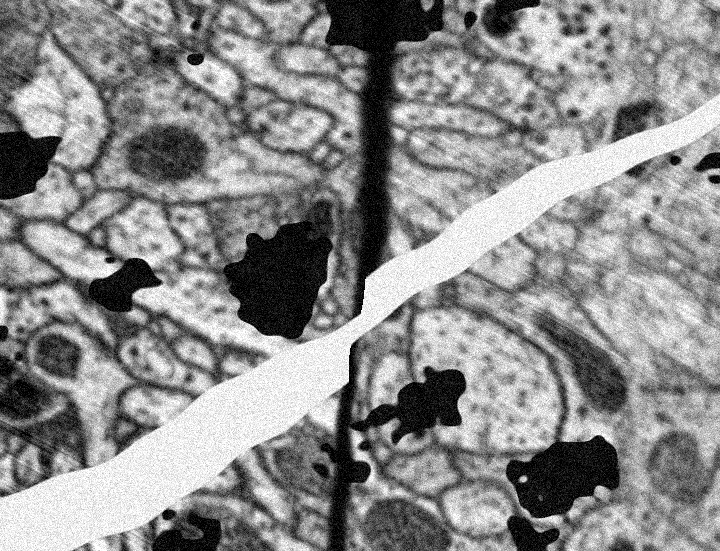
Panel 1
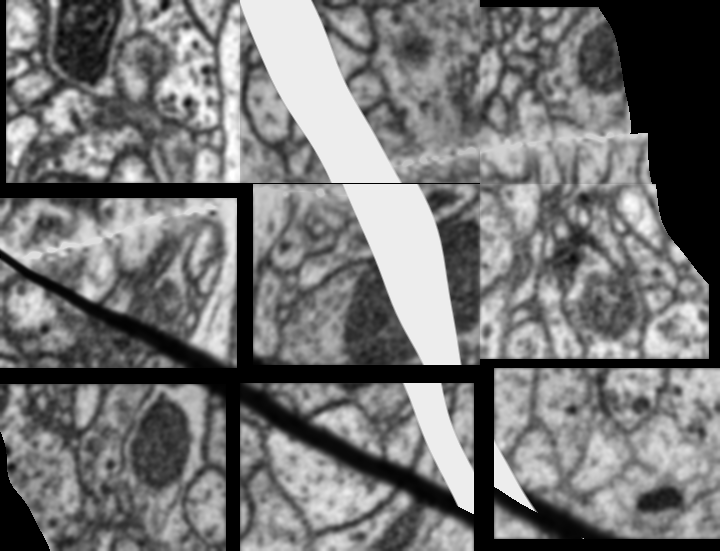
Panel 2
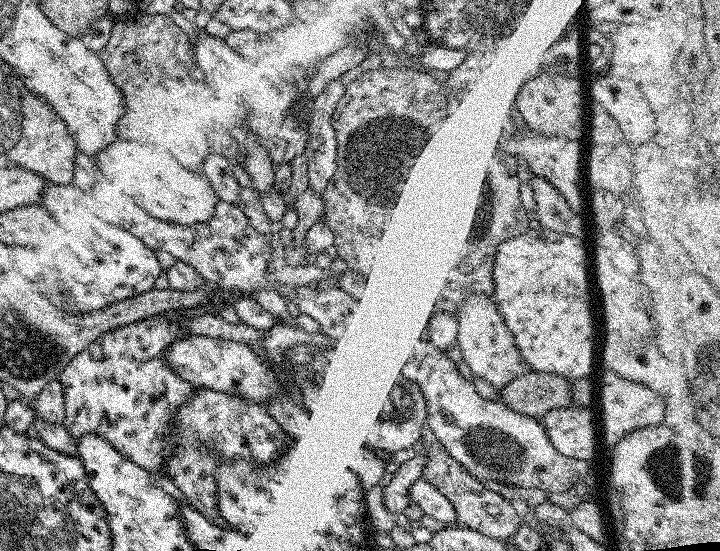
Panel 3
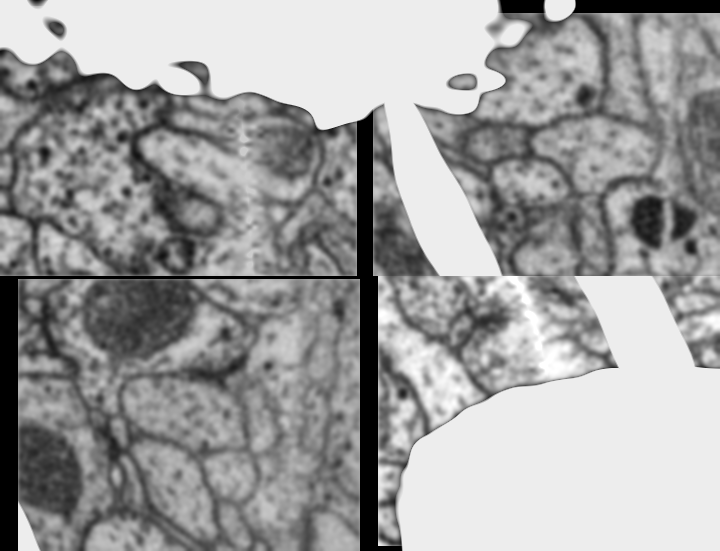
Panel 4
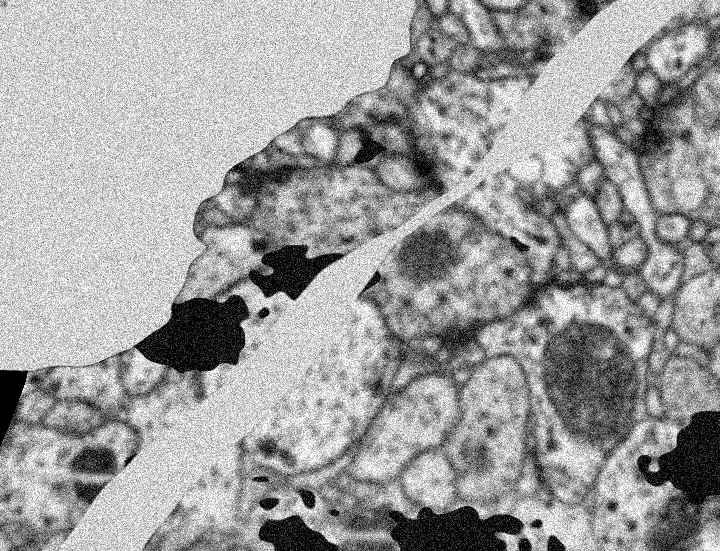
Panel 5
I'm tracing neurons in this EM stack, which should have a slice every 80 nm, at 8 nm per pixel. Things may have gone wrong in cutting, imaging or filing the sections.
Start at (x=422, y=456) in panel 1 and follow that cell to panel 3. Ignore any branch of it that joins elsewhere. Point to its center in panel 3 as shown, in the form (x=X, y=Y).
(x=532, y=395)

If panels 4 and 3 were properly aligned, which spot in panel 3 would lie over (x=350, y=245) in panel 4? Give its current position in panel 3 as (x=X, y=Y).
(x=472, y=484)

